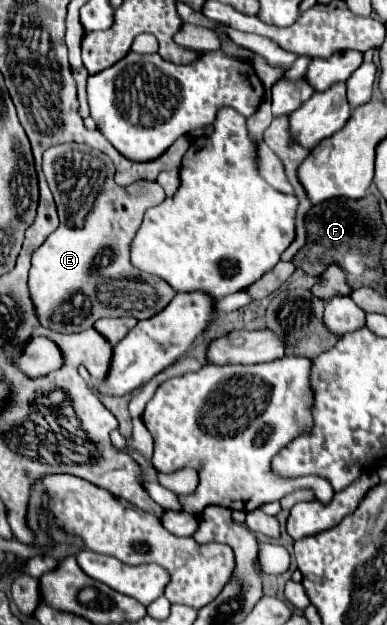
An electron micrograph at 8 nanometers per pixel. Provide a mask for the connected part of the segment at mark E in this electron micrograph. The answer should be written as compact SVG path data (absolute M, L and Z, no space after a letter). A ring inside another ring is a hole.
M53 146L45 152L45 176L47 182L51 182L61 226L32 255L28 288L37 306L41 326L59 332L81 332L105 316L133 316L145 320L159 314L173 300L177 290L163 278L137 270L129 262L129 246L143 222L145 210L161 204L165 200L165 190L149 180L137 180L125 188L117 186L113 180L115 166L107 154L101 154L99 150L69 150L69 146Z

